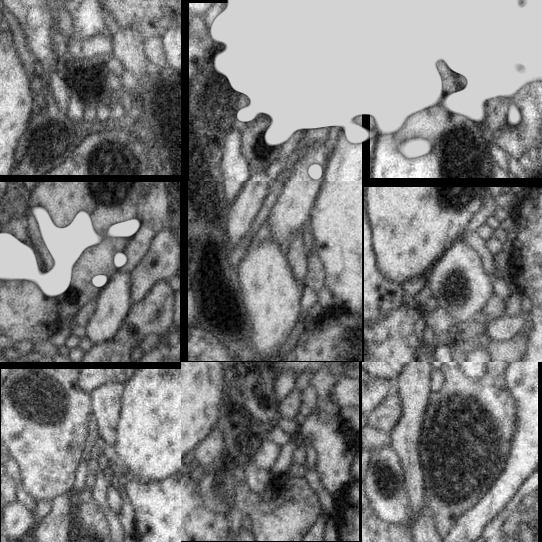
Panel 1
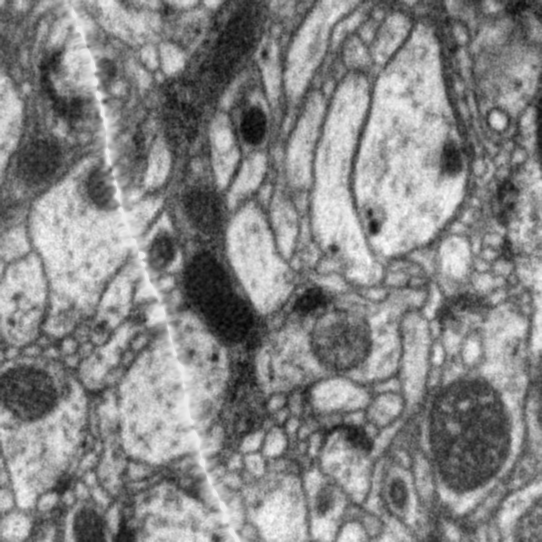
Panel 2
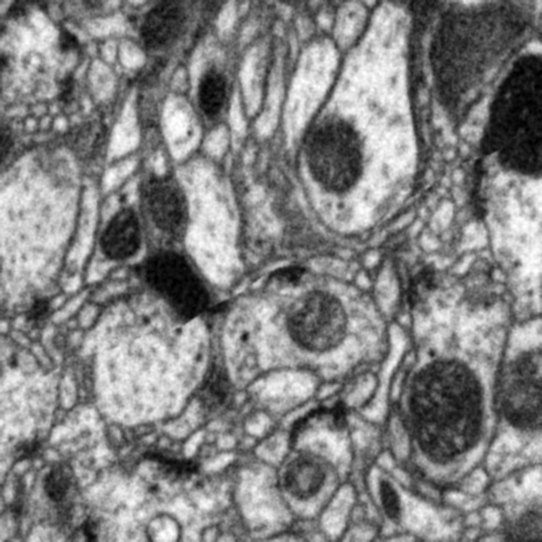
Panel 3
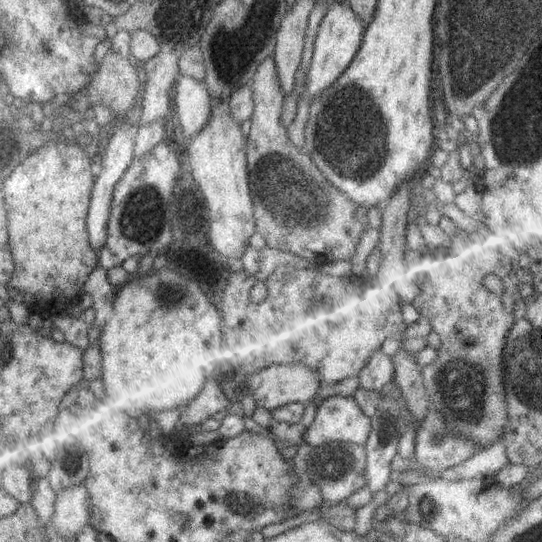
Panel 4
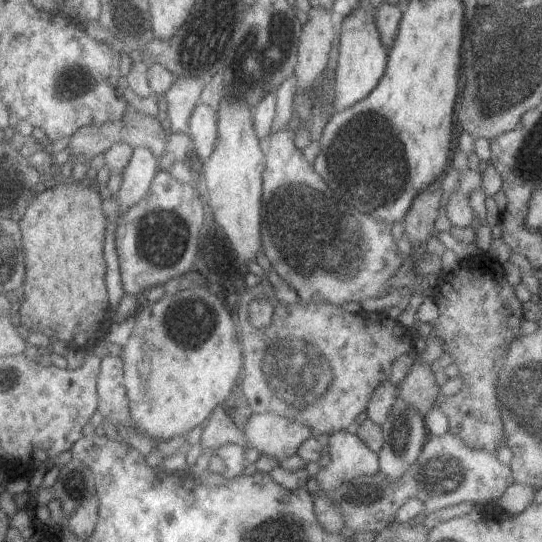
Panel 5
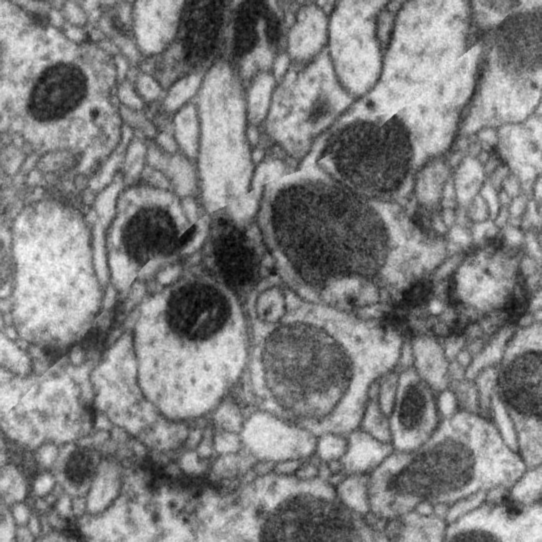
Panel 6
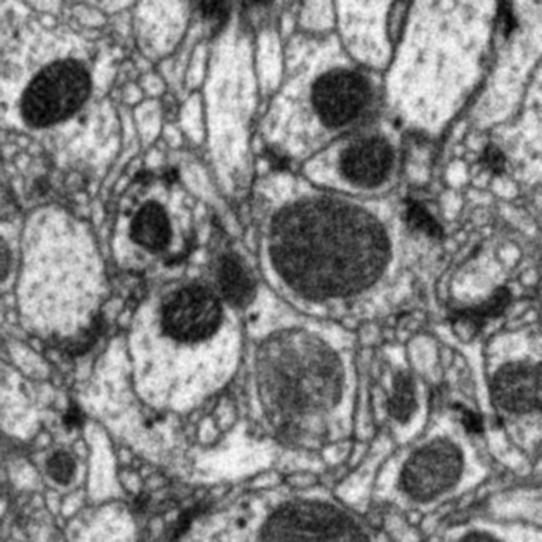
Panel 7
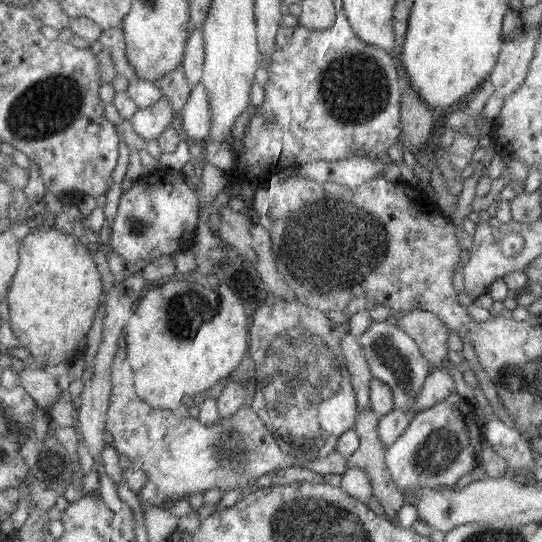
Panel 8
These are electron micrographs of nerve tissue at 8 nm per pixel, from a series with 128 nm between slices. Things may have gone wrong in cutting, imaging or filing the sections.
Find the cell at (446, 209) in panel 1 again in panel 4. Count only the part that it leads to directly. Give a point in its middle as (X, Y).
(371, 130)

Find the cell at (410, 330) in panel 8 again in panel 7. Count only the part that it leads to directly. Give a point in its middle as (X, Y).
(422, 348)

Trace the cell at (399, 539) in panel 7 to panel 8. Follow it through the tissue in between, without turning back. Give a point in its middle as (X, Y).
(370, 456)

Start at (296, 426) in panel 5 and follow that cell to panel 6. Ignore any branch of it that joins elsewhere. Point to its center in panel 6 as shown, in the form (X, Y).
(265, 437)

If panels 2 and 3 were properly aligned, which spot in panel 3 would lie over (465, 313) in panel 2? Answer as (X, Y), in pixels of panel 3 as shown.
(443, 296)

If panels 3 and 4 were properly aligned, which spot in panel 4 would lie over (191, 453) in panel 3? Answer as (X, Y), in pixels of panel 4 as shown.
(209, 442)

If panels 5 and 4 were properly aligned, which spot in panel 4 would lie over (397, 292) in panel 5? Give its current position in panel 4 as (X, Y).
(378, 261)

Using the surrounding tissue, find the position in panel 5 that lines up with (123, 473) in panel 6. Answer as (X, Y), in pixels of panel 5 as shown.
(115, 480)

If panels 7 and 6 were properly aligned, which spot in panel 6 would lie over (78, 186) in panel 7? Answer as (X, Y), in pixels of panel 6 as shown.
(70, 193)

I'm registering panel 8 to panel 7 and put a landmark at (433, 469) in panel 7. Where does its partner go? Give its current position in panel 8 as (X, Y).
(436, 462)

